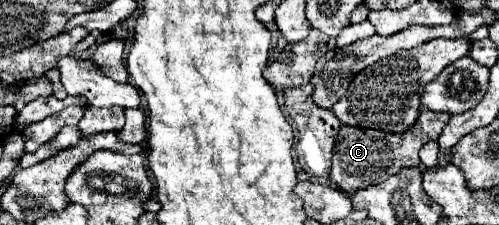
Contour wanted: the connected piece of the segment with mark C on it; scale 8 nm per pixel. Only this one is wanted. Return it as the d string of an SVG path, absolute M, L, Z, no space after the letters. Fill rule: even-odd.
M424 110L418 122L406 134L388 134L380 130L362 130L356 126L342 126L338 132L338 140L334 144L332 154L332 170L330 178L340 186L344 192L356 192L360 188L368 188L372 184L380 184L388 180L392 174L400 172L402 168L420 166L418 150L430 142L438 140L442 128L448 124L450 116L446 112L432 112Z

